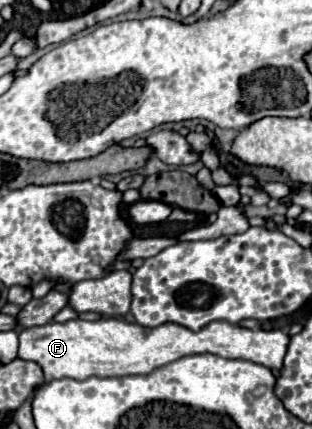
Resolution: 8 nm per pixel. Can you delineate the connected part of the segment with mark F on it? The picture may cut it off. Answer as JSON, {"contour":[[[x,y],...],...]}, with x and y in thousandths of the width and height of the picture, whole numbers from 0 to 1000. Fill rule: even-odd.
{"contour":[[[240,741],[208,755],[157,751],[138,760],[67,769],[61,834],[125,848],[138,858],[144,890],[163,890],[176,881],[272,886],[292,876],[465,876],[484,872],[497,858],[516,858],[612,825],[702,825],[715,834],[792,839],[869,862],[901,862],[920,802],[926,783],[901,769],[792,769],[728,751],[676,751],[638,774],[612,774],[593,769],[593,760],[503,760],[503,769],[465,769],[458,760],[381,741],[324,741],[304,751]]]}

